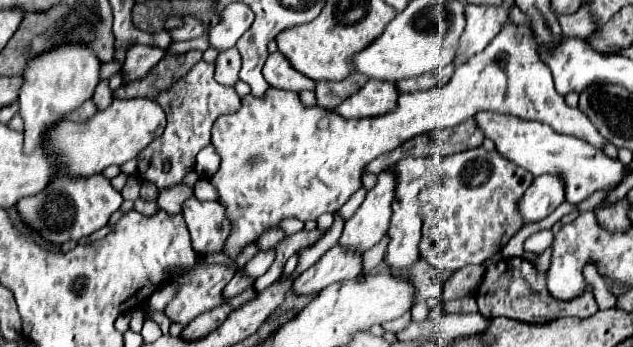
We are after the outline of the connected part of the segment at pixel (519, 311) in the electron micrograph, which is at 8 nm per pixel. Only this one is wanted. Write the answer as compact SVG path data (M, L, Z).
M513 257L513 259L501 259L497 263L499 267L489 267L485 269L483 283L479 285L475 299L479 305L479 313L489 319L489 317L509 317L513 321L529 323L529 325L543 325L547 321L555 321L561 317L577 317L577 319L587 319L597 311L597 303L593 299L593 293L585 293L585 297L577 297L577 301L553 301L549 293L545 293L545 273L537 275L535 267L531 261Z

